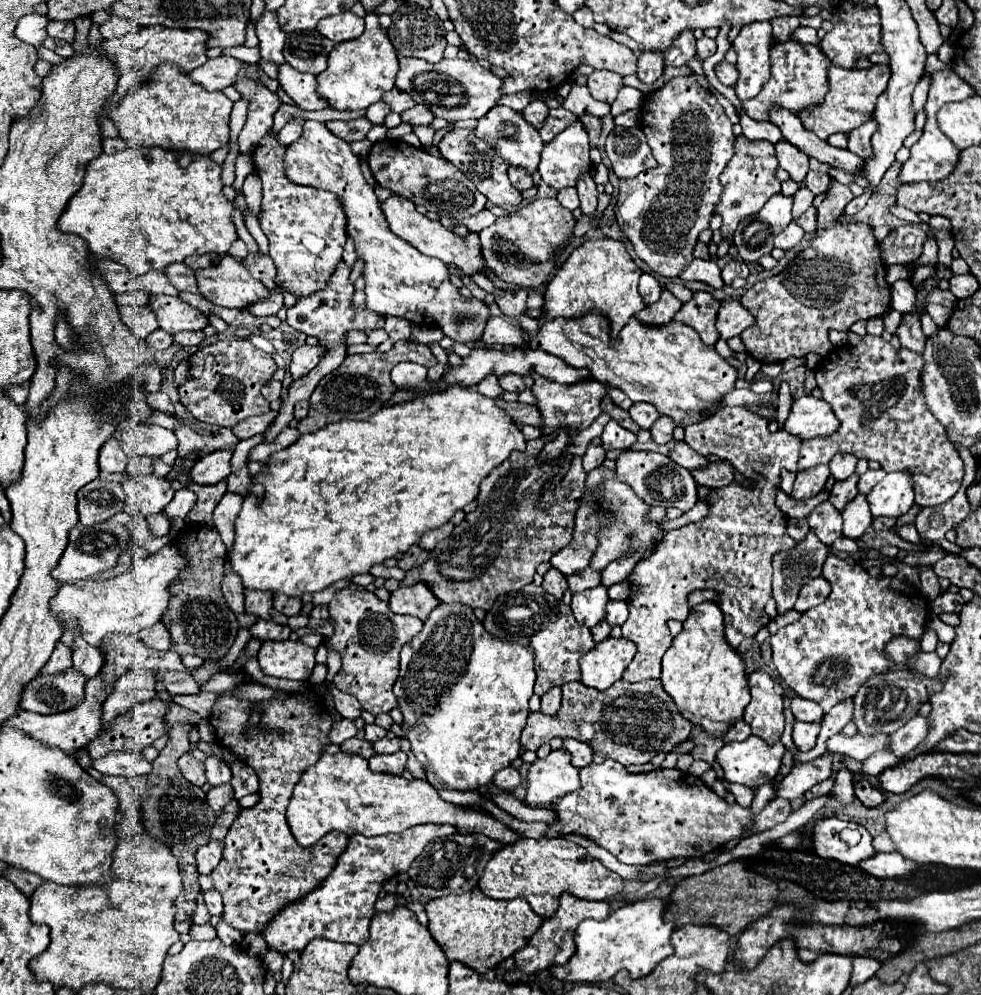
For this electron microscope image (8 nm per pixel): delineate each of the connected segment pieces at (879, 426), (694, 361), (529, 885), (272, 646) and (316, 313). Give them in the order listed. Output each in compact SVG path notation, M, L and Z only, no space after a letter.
M862 336L858 344L832 350L816 368L816 382L824 400L840 420L832 436L802 442L798 468L828 464L834 454L876 460L886 472L910 472L914 502L936 506L950 500L962 484L962 460L950 444L946 428L928 410L922 392L924 358L908 348L892 348L880 336Z
M508 288L494 300L502 314L518 320L520 328L526 330L530 348L558 356L574 368L588 368L598 382L620 388L632 402L652 404L674 422L682 422L688 412L716 404L734 388L734 380L738 378L736 368L732 368L714 346L706 346L690 326L674 320L664 326L646 326L632 316L620 334L612 338L610 324L598 310L590 310L580 318L554 318L540 326L534 318L526 316L526 298L526 290Z
M518 838L516 842L506 844L494 854L494 858L488 860L478 886L486 896L496 900L512 900L522 896L536 914L548 918L558 910L558 898L562 892L570 892L584 900L608 900L624 888L624 880L604 868L598 860L590 858L584 848L566 838Z
M294 640L262 642L258 662L264 674L286 680L308 680L312 674L316 650Z
M340 262L340 264L336 266L334 274L330 276L330 282L326 282L326 288L322 288L322 290L310 294L310 296L300 296L300 298L296 300L296 304L286 310L286 314L288 314L286 322L288 322L294 330L298 330L298 332L304 332L304 334L308 334L308 336L316 336L318 342L320 342L320 346L326 348L326 354L324 354L324 358L318 362L318 366L316 366L310 374L306 374L306 378L302 378L302 380L298 380L298 382L292 382L290 392L288 392L288 400L282 402L282 408L280 408L276 420L274 420L274 422L270 424L270 428L266 430L266 442L274 440L274 438L280 434L280 430L284 430L284 428L290 424L290 420L294 418L294 416L292 416L294 404L300 402L300 400L308 400L310 394L314 392L314 388L318 386L318 382L322 380L322 376L330 374L332 370L336 370L336 368L344 362L346 350L348 350L348 344L346 344L346 332L348 332L348 330L352 330L352 328L362 328L362 330L384 328L384 316L380 316L380 314L376 314L376 312L372 312L372 310L366 310L366 306L360 306L360 308L352 306L354 284L350 282L350 272L352 272L352 268L346 266L344 262Z

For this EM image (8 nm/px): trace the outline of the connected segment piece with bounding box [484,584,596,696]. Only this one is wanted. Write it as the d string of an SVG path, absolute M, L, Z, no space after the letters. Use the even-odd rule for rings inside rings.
M528 584L518 592L500 596L494 606L488 610L484 628L502 640L518 642L534 652L536 662L536 684L534 694L542 696L552 686L562 686L566 682L578 680L578 660L582 654L590 652L596 642L592 640L592 634L586 626L578 624L572 616L572 610L568 604L562 604L552 594L546 594L540 586Z

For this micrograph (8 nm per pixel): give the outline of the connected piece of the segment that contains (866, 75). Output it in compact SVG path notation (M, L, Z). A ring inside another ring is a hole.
M832 64L828 68L830 90L826 94L824 104L800 114L804 128L814 132L818 138L826 140L834 132L850 132L850 130L862 126L864 122L868 122L872 118L876 98L886 90L888 80L890 80L890 68L884 64L876 64L876 66L870 66L866 70L858 70L858 68L848 70L848 68Z

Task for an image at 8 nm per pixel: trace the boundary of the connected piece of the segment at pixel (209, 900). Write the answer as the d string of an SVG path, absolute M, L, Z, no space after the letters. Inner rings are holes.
M216 888L204 892L204 902L206 902L206 908L210 910L210 914L216 914L216 916L222 914L222 896Z

